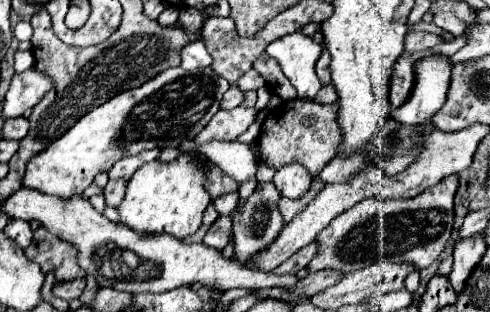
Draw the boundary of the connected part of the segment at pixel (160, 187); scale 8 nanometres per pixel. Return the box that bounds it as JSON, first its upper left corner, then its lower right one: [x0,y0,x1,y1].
[118,152,212,240]

